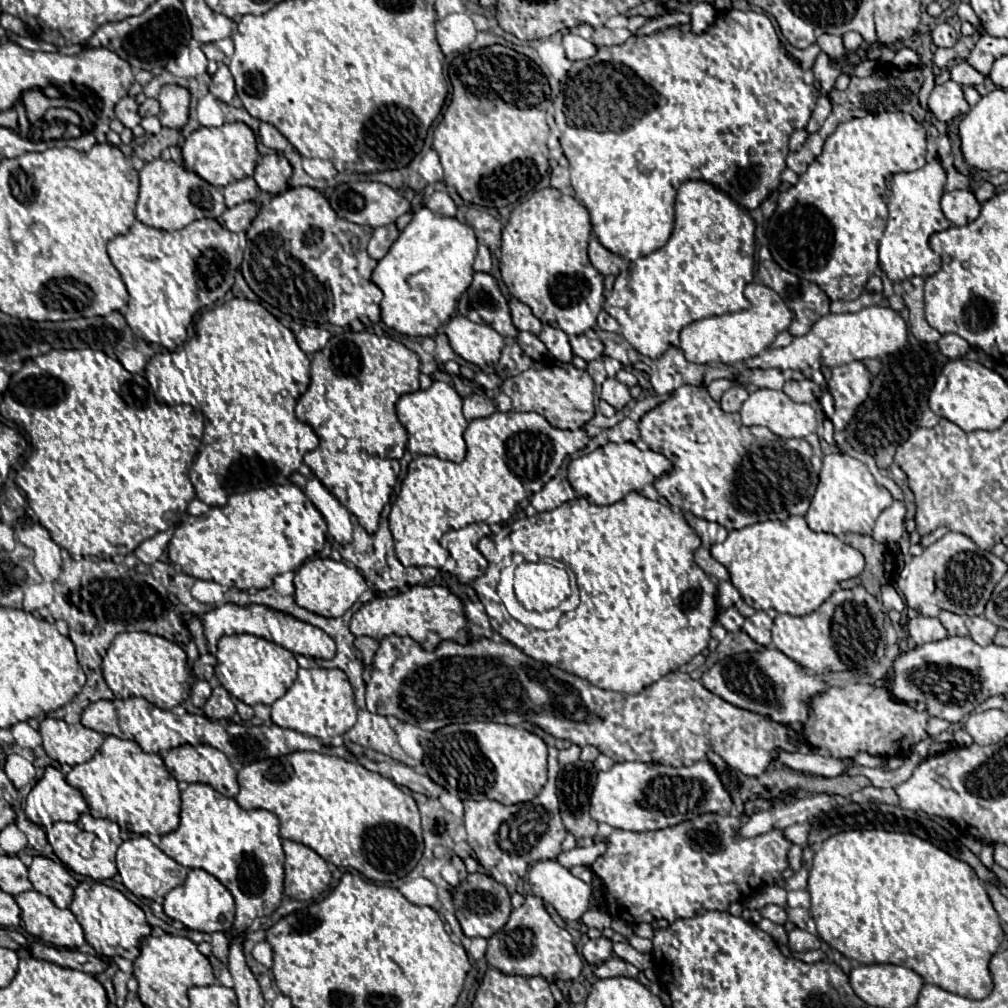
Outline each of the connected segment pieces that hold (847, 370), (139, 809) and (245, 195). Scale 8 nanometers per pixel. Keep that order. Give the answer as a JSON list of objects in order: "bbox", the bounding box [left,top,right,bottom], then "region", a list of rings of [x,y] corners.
[{"bbox":[828,362,870,430],"region":[[[848,362],[844,366],[832,368],[832,378],[828,380],[828,392],[834,398],[834,428],[844,430],[852,420],[858,406],[868,398],[870,372],[862,362]]]},{"bbox":[66,736,180,836],"region":[[[106,736],[94,758],[76,764],[68,772],[66,782],[82,792],[94,818],[114,820],[122,830],[162,836],[180,824],[178,782],[166,772],[158,754],[146,754],[136,742]]]},{"bbox":[222,178,258,208],"region":[[[252,178],[238,180],[238,182],[234,182],[234,184],[224,186],[224,188],[222,188],[222,194],[224,194],[224,198],[226,198],[226,206],[232,208],[232,206],[236,206],[236,204],[256,200],[256,196],[258,196],[258,184],[256,184]]]}]

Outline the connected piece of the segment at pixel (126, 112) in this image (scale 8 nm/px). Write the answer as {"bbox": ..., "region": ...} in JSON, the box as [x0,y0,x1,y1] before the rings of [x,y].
{"bbox":[116,96,140,128],"region":[[[124,96],[118,104],[116,104],[116,116],[120,118],[120,122],[126,128],[134,128],[140,124],[140,114],[138,114],[138,104],[132,96]]]}

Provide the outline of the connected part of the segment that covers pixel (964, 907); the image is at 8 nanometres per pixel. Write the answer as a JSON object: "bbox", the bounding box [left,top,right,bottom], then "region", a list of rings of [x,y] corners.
{"bbox":[808,830,1004,1000],"region":[[[846,830],[846,832],[838,832],[834,836],[830,836],[828,840],[822,842],[822,846],[816,850],[812,866],[810,866],[810,874],[808,874],[808,894],[810,894],[810,912],[812,918],[816,922],[816,930],[818,936],[828,942],[834,950],[838,950],[842,956],[846,956],[848,960],[854,960],[858,964],[900,964],[906,966],[910,970],[914,970],[916,974],[920,974],[924,978],[924,982],[928,984],[936,984],[948,992],[954,992],[958,996],[964,998],[972,998],[972,1000],[982,1000],[992,992],[992,976],[988,970],[988,962],[992,958],[992,954],[1000,948],[1000,942],[1004,938],[998,914],[986,894],[986,886],[984,882],[976,876],[976,872],[972,870],[972,866],[968,866],[962,860],[952,858],[948,852],[936,848],[932,842],[922,840],[914,834],[902,834],[902,832],[886,832],[886,830]]]}

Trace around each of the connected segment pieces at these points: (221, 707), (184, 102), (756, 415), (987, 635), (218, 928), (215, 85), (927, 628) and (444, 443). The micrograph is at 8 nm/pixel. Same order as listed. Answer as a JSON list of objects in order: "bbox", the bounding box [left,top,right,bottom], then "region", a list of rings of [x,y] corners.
[{"bbox":[204,686,236,720],"region":[[[216,686],[212,690],[212,696],[204,704],[204,714],[208,718],[212,718],[212,720],[228,720],[228,718],[232,718],[236,714],[234,702],[232,702],[230,694],[222,686]]]},{"bbox":[160,86,190,128],"region":[[[164,86],[160,90],[160,122],[168,128],[182,128],[190,114],[190,92],[182,86]]]},{"bbox":[740,388,818,438],"region":[[[768,388],[754,390],[742,404],[740,416],[746,426],[766,426],[782,438],[806,438],[808,434],[816,432],[818,426],[816,410],[810,404],[798,404],[790,400],[782,390],[768,390]]]},{"bbox":[964,616,998,646],"region":[[[964,616],[964,622],[970,630],[970,638],[980,646],[990,644],[994,640],[994,634],[998,632],[998,628],[984,616]]]},{"bbox":[164,870,234,932],"region":[[[190,870],[184,884],[176,886],[168,892],[164,900],[164,912],[172,918],[182,922],[190,930],[198,932],[230,932],[234,924],[234,898],[232,894],[222,886],[220,880],[216,880],[206,870]]]},{"bbox":[210,64,236,102],"region":[[[222,64],[222,66],[218,68],[218,72],[212,76],[210,92],[212,92],[218,100],[222,100],[222,102],[232,102],[236,90],[234,90],[234,78],[232,78],[232,74],[230,74],[230,70],[228,70],[226,64]]]},{"bbox":[908,616,946,644],"region":[[[916,616],[908,622],[908,634],[914,644],[928,644],[946,638],[946,628],[942,628],[938,618],[926,618],[926,616]]]},{"bbox":[396,382,468,462],"region":[[[432,382],[428,390],[418,390],[400,396],[396,402],[400,424],[408,432],[408,450],[412,454],[432,454],[442,460],[462,462],[466,456],[466,442],[462,438],[468,422],[462,416],[462,398],[446,382]]]}]

